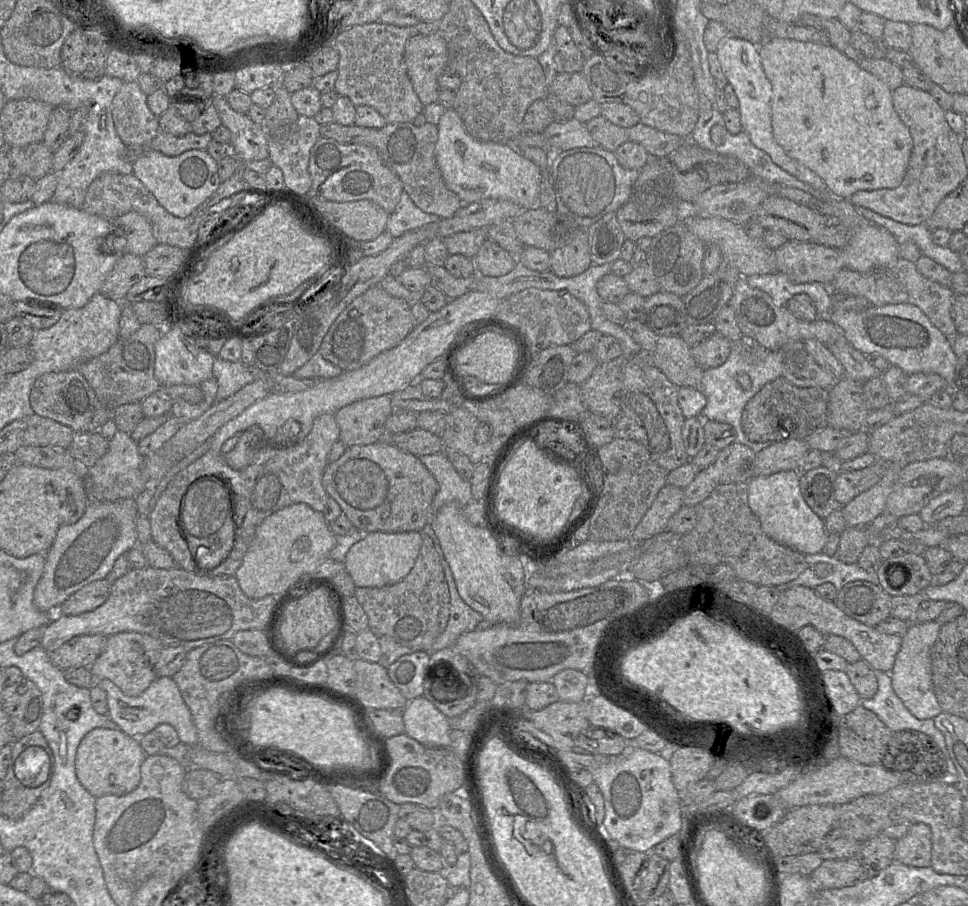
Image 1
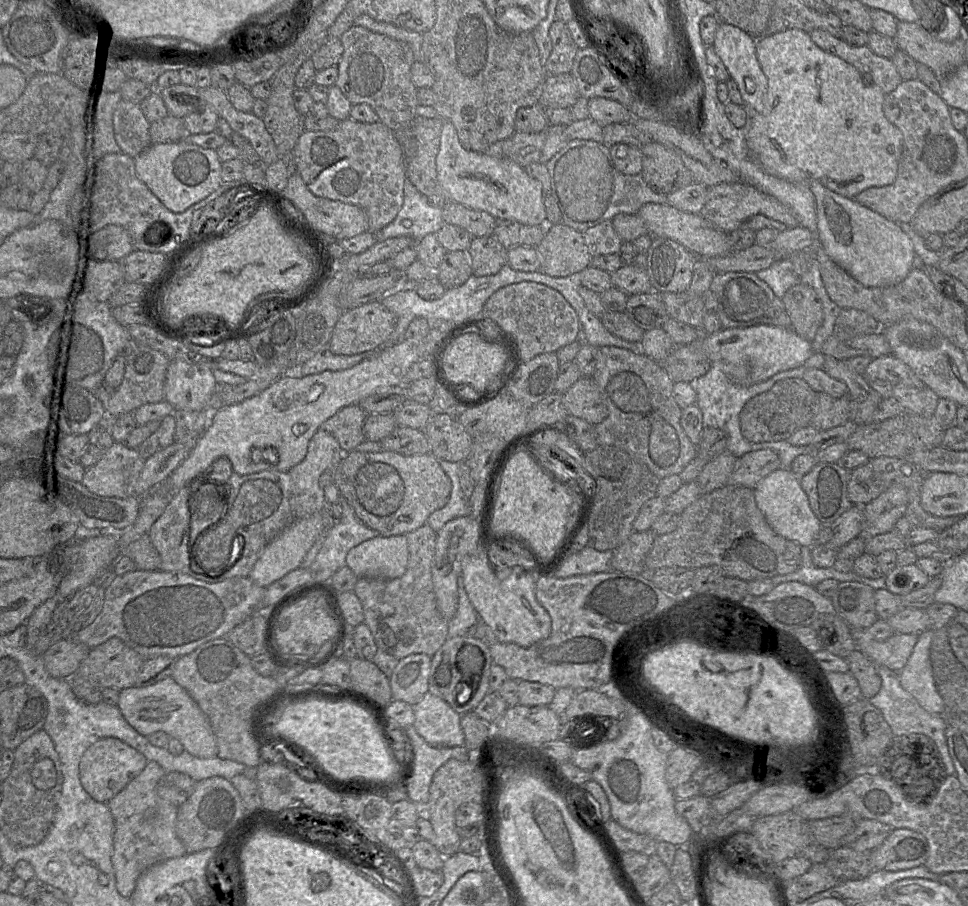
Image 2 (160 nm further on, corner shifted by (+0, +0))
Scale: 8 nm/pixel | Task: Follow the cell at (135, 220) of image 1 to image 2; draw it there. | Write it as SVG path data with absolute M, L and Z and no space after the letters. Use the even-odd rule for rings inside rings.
M109 224L89 235L84 261L89 258L122 261L133 250L130 234L120 225Z

